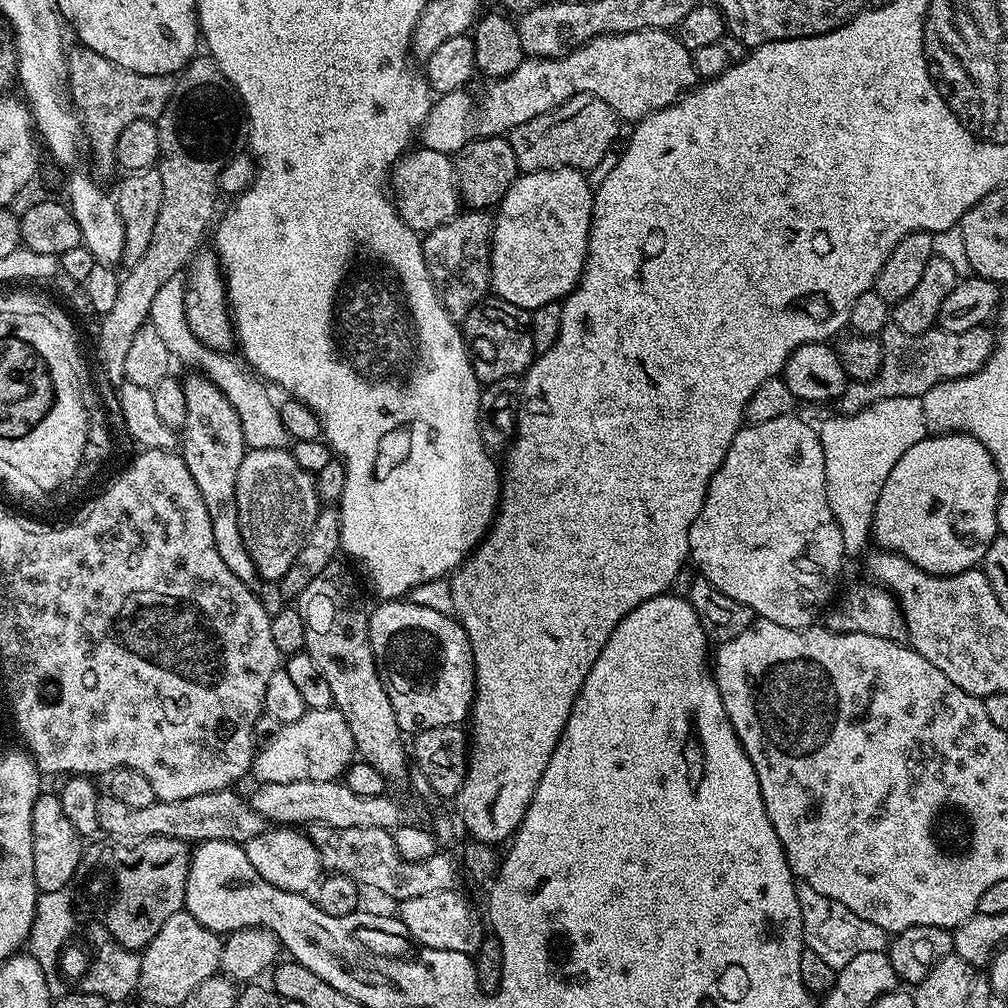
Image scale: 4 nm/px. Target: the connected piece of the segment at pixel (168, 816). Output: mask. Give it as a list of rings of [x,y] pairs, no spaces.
[[[223,788],[210,794],[194,794],[194,798],[181,800],[155,800],[150,806],[126,806],[118,798],[104,794],[98,802],[100,811],[100,832],[117,836],[120,842],[135,842],[151,836],[178,838],[189,842],[221,840],[241,846],[250,838],[266,831],[266,821],[258,810],[254,810],[232,788]]]

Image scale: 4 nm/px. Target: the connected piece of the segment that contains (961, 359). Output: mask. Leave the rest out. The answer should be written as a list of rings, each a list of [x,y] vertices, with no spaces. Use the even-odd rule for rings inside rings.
[[[889,323],[878,339],[882,346],[882,366],[872,380],[849,383],[838,401],[839,411],[861,412],[866,406],[882,398],[918,396],[923,398],[934,386],[944,380],[957,380],[974,374],[992,357],[992,350],[998,340],[991,327],[981,326],[965,332],[947,332],[932,327],[929,332],[915,336],[906,334],[896,324]]]

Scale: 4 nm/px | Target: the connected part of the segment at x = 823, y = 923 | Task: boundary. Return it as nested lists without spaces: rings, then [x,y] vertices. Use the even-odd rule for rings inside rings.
[[[797,883],[796,893],[798,894],[798,906],[802,910],[803,937],[807,951],[818,954],[818,958],[822,958],[822,962],[826,962],[826,966],[838,970],[842,966],[846,966],[846,962],[850,962],[850,958],[858,958],[858,954],[883,952],[887,949],[890,936],[889,933],[882,930],[882,926],[874,926],[874,922],[866,922],[866,918],[858,918],[858,914],[854,914],[849,908],[844,908],[842,902],[834,902],[822,894],[818,894],[818,890],[814,890],[814,886],[809,884]]]

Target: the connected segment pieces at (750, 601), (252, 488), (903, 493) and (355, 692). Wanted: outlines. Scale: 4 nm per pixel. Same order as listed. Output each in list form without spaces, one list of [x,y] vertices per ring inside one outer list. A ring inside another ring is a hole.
[[[773,415],[771,417],[773,420],[768,420],[765,424],[750,425],[751,423],[749,423],[747,426],[742,426],[738,430],[738,434],[734,434],[734,442],[730,442],[730,450],[726,450],[726,458],[722,462],[722,466],[718,466],[718,470],[712,476],[710,486],[706,490],[702,510],[690,526],[688,555],[695,571],[703,579],[711,582],[722,594],[734,598],[734,602],[742,602],[746,606],[750,606],[752,613],[759,619],[778,622],[778,626],[787,628],[811,628],[817,623],[816,615],[820,611],[821,615],[829,607],[830,601],[837,591],[836,579],[840,576],[840,567],[846,563],[846,557],[842,546],[842,530],[838,530],[838,522],[834,522],[834,514],[830,510],[830,502],[826,498],[826,462],[822,454],[819,431],[813,425],[811,428],[806,421],[788,415]]]
[[[287,447],[280,449],[251,449],[245,451],[242,466],[238,466],[236,479],[236,501],[238,502],[238,524],[242,530],[242,542],[246,542],[246,550],[250,550],[250,558],[256,567],[257,577],[261,581],[279,582],[286,570],[298,558],[302,544],[310,534],[314,522],[318,518],[322,501],[318,491],[318,480],[295,460]]]
[[[967,432],[929,434],[922,442],[914,442],[882,486],[874,506],[871,539],[885,552],[896,552],[935,576],[949,576],[977,567],[983,561],[990,542],[997,536],[996,507],[1002,491],[998,466],[994,458]]]
[[[333,562],[302,590],[298,597],[298,611],[306,626],[304,651],[314,658],[320,676],[330,686],[332,702],[346,718],[350,734],[354,734],[356,756],[363,763],[378,770],[381,781],[407,785],[410,754],[406,749],[406,736],[394,718],[394,706],[382,686],[374,650],[370,646],[368,629],[369,605],[364,605],[364,596],[356,585],[354,577],[348,573],[347,563]]]

